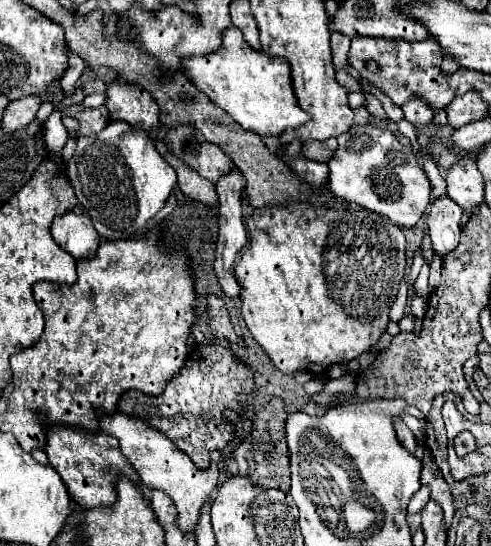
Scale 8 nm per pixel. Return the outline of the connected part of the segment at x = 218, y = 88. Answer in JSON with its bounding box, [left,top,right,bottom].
[182,26,310,136]

